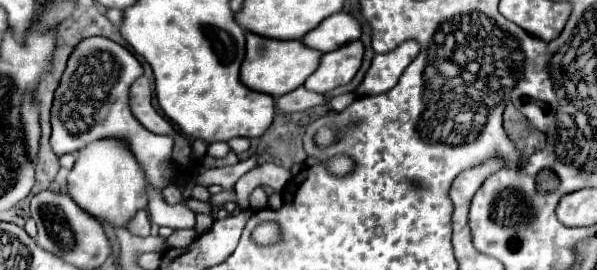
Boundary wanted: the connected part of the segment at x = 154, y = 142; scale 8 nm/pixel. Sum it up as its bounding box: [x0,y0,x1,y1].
[50,37,196,229]

